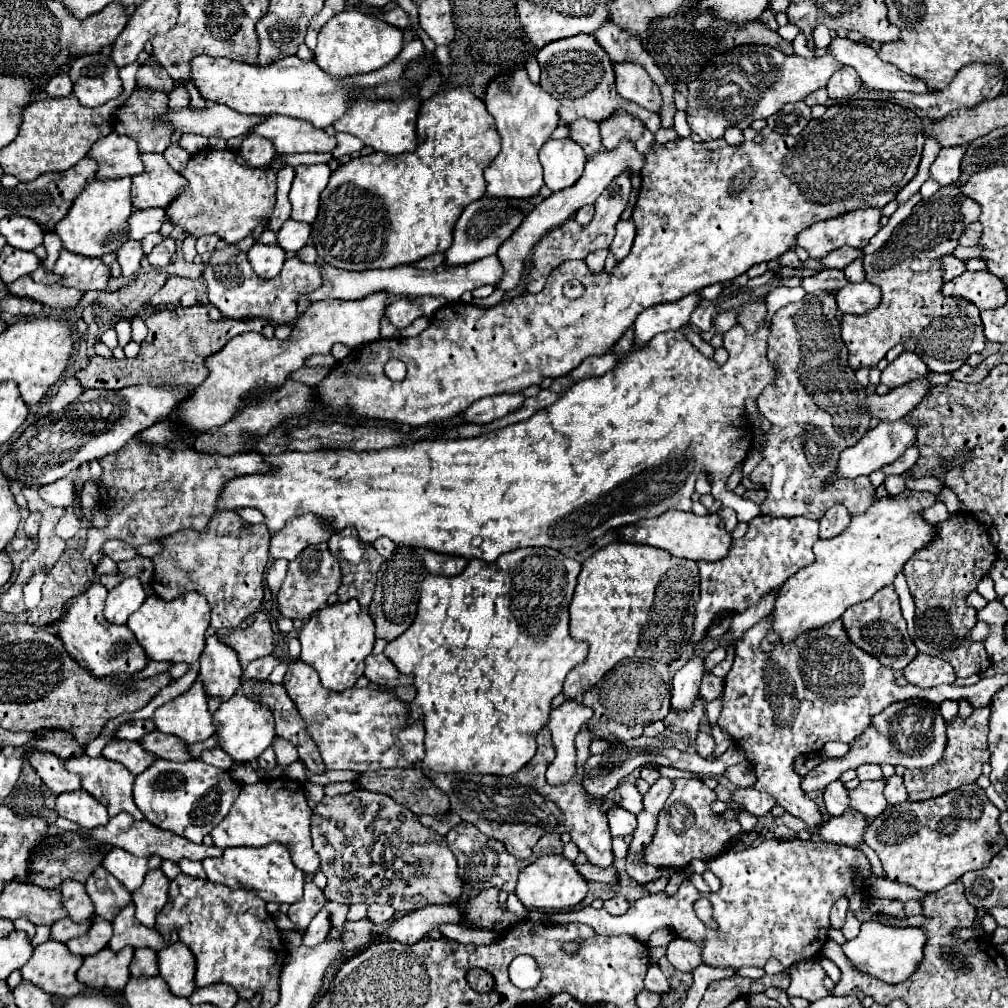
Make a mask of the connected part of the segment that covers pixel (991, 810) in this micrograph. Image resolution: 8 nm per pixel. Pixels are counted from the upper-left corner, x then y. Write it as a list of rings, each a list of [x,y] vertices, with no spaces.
[[[972,783],[972,785],[958,787],[956,791],[948,791],[936,799],[916,801],[916,803],[906,801],[886,809],[870,823],[864,839],[878,853],[888,879],[910,883],[920,891],[932,893],[954,883],[968,871],[988,867],[994,855],[998,855],[1006,847],[1006,837],[998,825],[998,817],[1000,817],[1000,809],[992,805],[992,801],[986,797],[982,787]]]

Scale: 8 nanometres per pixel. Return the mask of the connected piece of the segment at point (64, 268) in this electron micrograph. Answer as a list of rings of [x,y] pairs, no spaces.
[[[62,249],[56,261],[54,273],[62,277],[62,285],[74,287],[82,293],[86,291],[102,291],[108,287],[110,269],[102,263],[102,259],[92,259],[84,255],[76,255],[72,251]]]

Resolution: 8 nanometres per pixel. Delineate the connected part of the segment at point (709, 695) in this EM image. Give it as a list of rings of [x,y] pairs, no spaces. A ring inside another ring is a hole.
[[[706,673],[702,677],[702,685],[700,685],[700,695],[706,699],[706,701],[712,701],[716,699],[724,689],[724,681],[720,677],[714,677],[712,673]]]

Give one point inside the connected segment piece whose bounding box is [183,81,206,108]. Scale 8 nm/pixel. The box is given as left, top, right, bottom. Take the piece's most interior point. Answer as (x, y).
(196, 101)

